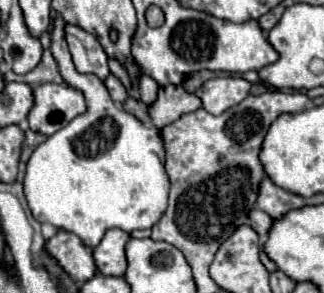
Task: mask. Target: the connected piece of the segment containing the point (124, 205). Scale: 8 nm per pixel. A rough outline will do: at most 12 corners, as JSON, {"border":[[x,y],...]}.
{"border":[[51,54],[87,110],[33,150],[37,222],[95,248],[143,230],[169,194],[157,128]]}

